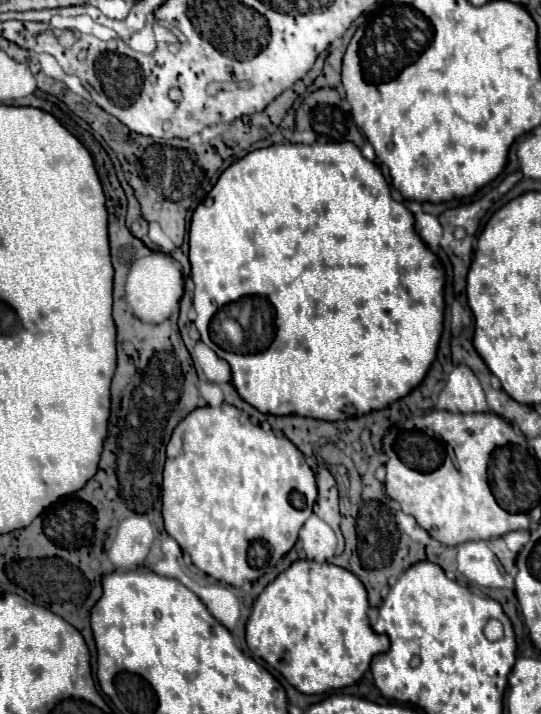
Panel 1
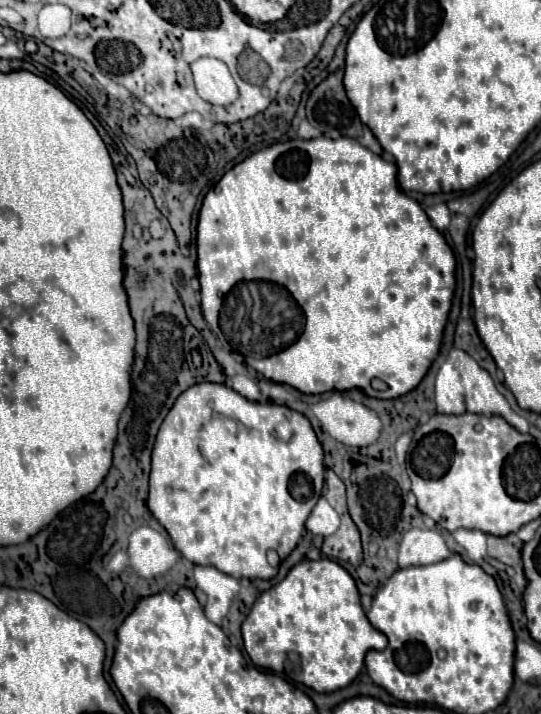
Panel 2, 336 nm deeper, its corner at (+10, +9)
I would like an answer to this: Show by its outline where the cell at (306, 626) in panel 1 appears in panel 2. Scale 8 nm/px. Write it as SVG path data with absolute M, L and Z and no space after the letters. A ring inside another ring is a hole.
M302 560L286 578L262 592L242 624L244 648L252 662L270 668L316 692L348 686L362 670L368 650L386 648L388 640L368 622L354 578L334 560Z

